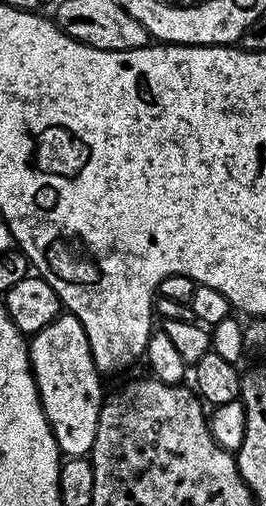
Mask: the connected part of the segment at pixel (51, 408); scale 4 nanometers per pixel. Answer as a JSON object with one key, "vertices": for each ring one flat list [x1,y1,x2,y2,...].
{"vertices":[[63,313,56,321,37,331,28,346,38,396,58,442,59,452,66,457,89,456,96,441,96,425,104,402,103,376,94,364,90,342,80,321,75,315]]}

